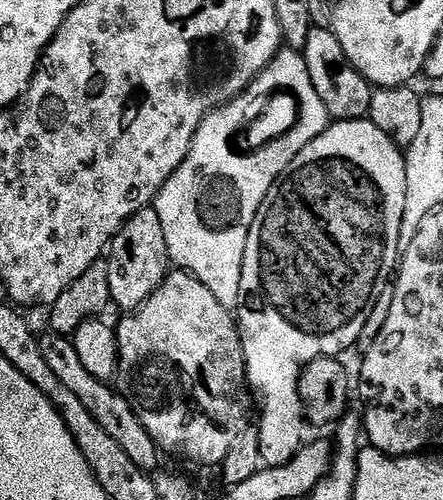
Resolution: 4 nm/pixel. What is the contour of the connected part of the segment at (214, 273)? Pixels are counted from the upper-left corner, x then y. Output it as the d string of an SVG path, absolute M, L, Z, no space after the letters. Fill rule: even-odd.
M283 48L274 56L268 70L264 70L238 98L233 98L228 106L214 110L201 121L201 126L197 130L197 135L193 137L193 143L183 164L179 164L171 180L163 184L163 188L155 199L159 224L163 224L163 237L167 239L170 263L176 269L183 270L186 274L192 274L199 279L203 288L207 288L207 292L211 292L211 296L215 296L219 304L230 308L235 307L235 321L241 332L241 343L245 353L247 386L255 395L256 401L257 398L261 401L259 437L261 460L265 466L287 464L301 451L303 445L301 433L307 430L305 409L297 391L301 383L301 373L305 371L305 366L311 364L316 358L341 356L344 350L352 351L356 347L359 332L363 332L363 324L367 324L367 316L371 316L371 308L375 308L375 300L386 289L385 281L388 278L390 281L394 277L399 266L399 255L402 253L399 248L399 228L403 220L403 204L407 204L407 172L404 153L389 139L387 132L379 132L379 128L375 128L375 124L368 120L334 121L329 124L333 126L327 127L326 130L325 122L327 123L327 115L323 108L323 100L319 100L319 92L315 92L315 84L311 84L311 72L307 72L304 53L300 50ZM292 118L293 123L281 134L281 122L289 122ZM292 162L293 167L277 182L277 177Z

